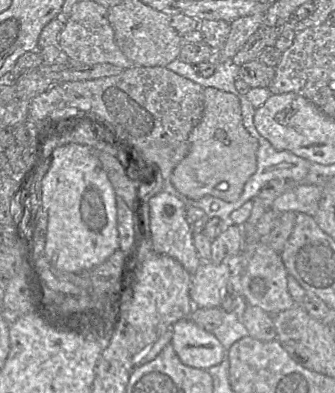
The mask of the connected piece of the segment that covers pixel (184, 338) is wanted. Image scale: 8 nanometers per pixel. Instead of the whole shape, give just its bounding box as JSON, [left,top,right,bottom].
[170,318,227,369]

